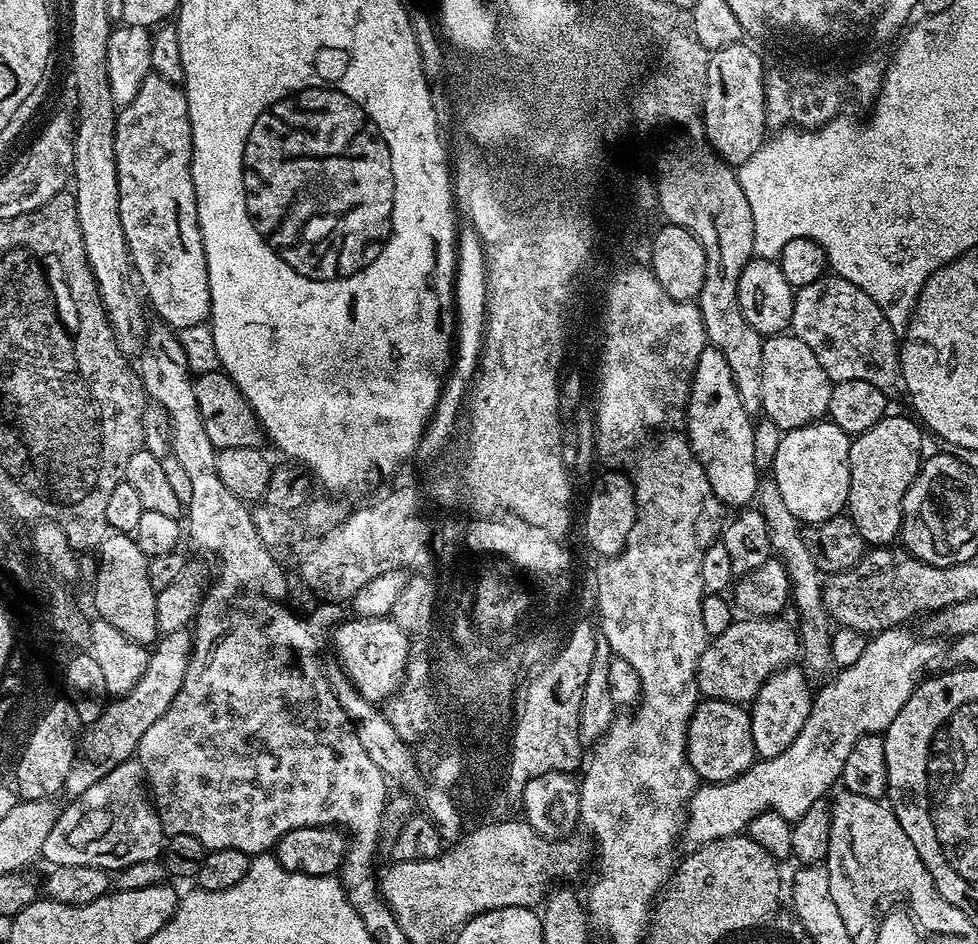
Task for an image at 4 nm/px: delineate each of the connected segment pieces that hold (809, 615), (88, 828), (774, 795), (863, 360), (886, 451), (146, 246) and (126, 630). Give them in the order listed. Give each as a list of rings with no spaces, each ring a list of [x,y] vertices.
[[[762,478],[757,481],[754,502],[757,509],[766,518],[767,528],[770,530],[772,553],[775,559],[782,561],[787,576],[791,580],[792,604],[794,608],[796,606],[801,622],[801,625],[798,626],[798,635],[803,667],[813,677],[815,677],[814,675],[820,676],[827,668],[833,667],[831,642],[834,628],[830,623],[827,608],[823,604],[825,577],[818,570],[818,566],[814,566],[806,544],[804,544],[802,526],[799,520],[794,518],[794,514],[787,509],[786,502],[783,501],[782,494],[779,493],[776,480],[774,478],[767,479]]]
[[[133,758],[122,762],[122,766],[114,766],[102,782],[94,782],[86,794],[75,797],[68,809],[61,811],[54,822],[54,830],[46,834],[43,859],[52,866],[94,866],[119,870],[130,866],[134,862],[146,862],[157,859],[163,853],[166,837],[160,820],[156,816],[155,807],[150,799],[149,789],[146,787],[144,771],[139,759]]]
[[[904,626],[891,627],[873,635],[862,658],[858,658],[854,666],[839,669],[835,673],[837,676],[821,692],[819,689],[815,693],[806,726],[802,726],[798,738],[794,738],[794,742],[790,742],[790,746],[786,746],[782,754],[757,759],[737,780],[727,780],[721,784],[701,783],[692,796],[692,801],[688,803],[683,839],[688,839],[692,846],[699,846],[727,836],[739,836],[752,819],[767,811],[782,814],[782,818],[794,822],[802,818],[802,814],[806,814],[806,810],[810,810],[814,802],[825,799],[829,795],[827,792],[832,787],[837,787],[842,766],[846,766],[846,758],[854,747],[854,742],[871,732],[882,734],[887,730],[890,722],[898,718],[898,710],[906,706],[910,694],[929,671],[927,668],[941,655],[942,648],[935,644],[935,639],[916,640],[915,634],[906,629],[908,628]]]
[[[840,276],[821,277],[795,291],[791,333],[814,351],[833,383],[868,381],[885,392],[899,379],[899,343],[888,315],[864,290]]]
[[[907,415],[884,416],[848,445],[848,465],[852,469],[846,512],[870,546],[888,546],[893,543],[892,539],[895,541],[899,537],[904,495],[920,472],[922,428],[911,415]]]
[[[155,74],[145,78],[137,97],[119,109],[114,130],[114,158],[122,234],[128,243],[130,264],[143,295],[146,300],[148,295],[153,310],[161,316],[157,317],[167,327],[173,330],[201,327],[210,317],[210,282],[192,177],[192,123],[181,85],[166,82],[166,78]]]
[[[109,534],[98,549],[96,584],[96,613],[101,620],[110,622],[126,638],[145,646],[155,645],[161,635],[156,613],[156,592],[150,586],[148,557],[138,550],[135,539],[128,534]]]

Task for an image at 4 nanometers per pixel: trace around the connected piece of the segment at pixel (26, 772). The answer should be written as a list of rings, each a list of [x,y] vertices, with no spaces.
[[[59,698],[57,705],[40,725],[40,730],[29,743],[24,746],[14,764],[16,770],[15,791],[22,800],[46,800],[63,793],[66,774],[70,774],[70,762],[74,762],[78,737],[82,725],[74,706],[68,699]]]

